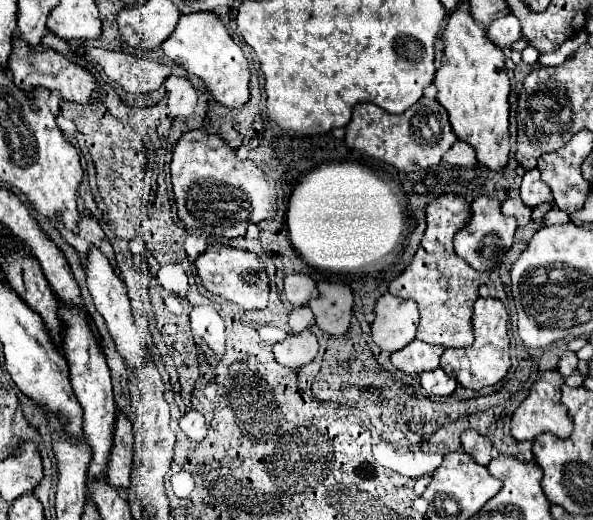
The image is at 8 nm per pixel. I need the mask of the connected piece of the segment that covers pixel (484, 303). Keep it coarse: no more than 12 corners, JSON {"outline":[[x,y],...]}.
{"outline":[[500,300],[474,302],[474,342],[448,348],[440,368],[470,390],[510,370],[508,314]]}

